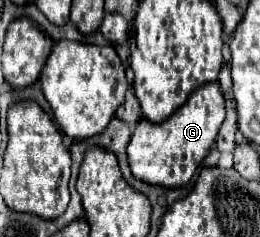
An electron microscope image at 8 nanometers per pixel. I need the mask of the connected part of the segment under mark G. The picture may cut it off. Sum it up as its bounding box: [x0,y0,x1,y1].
[128,82,224,186]

